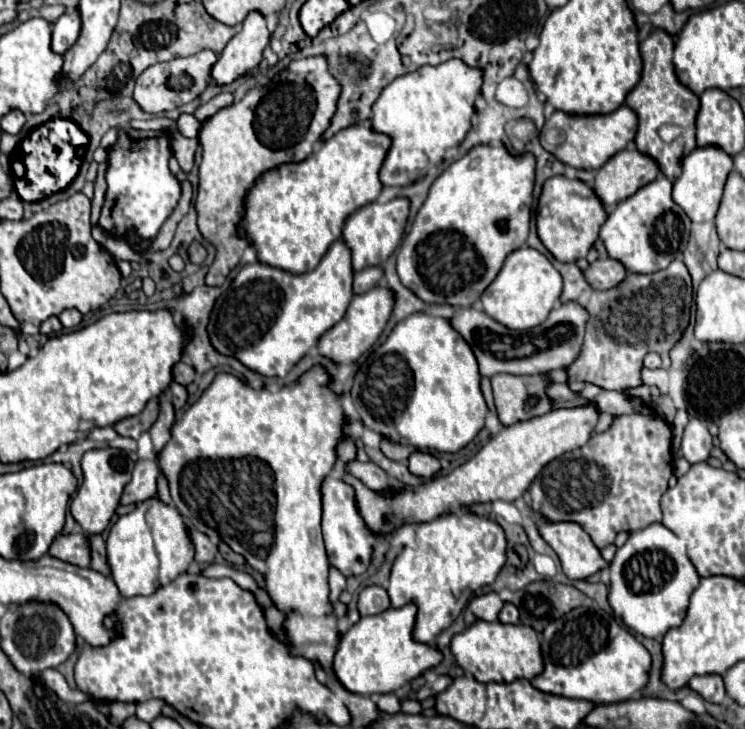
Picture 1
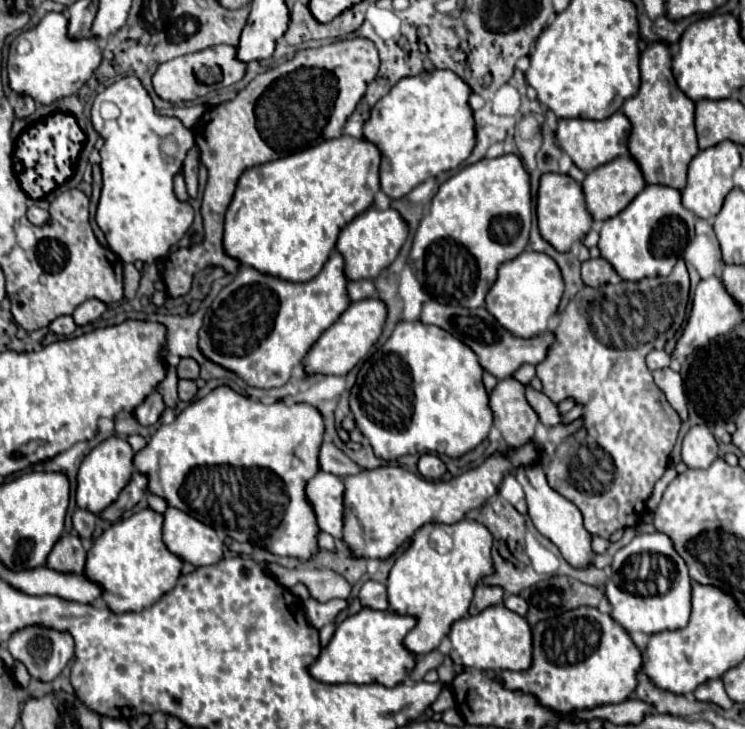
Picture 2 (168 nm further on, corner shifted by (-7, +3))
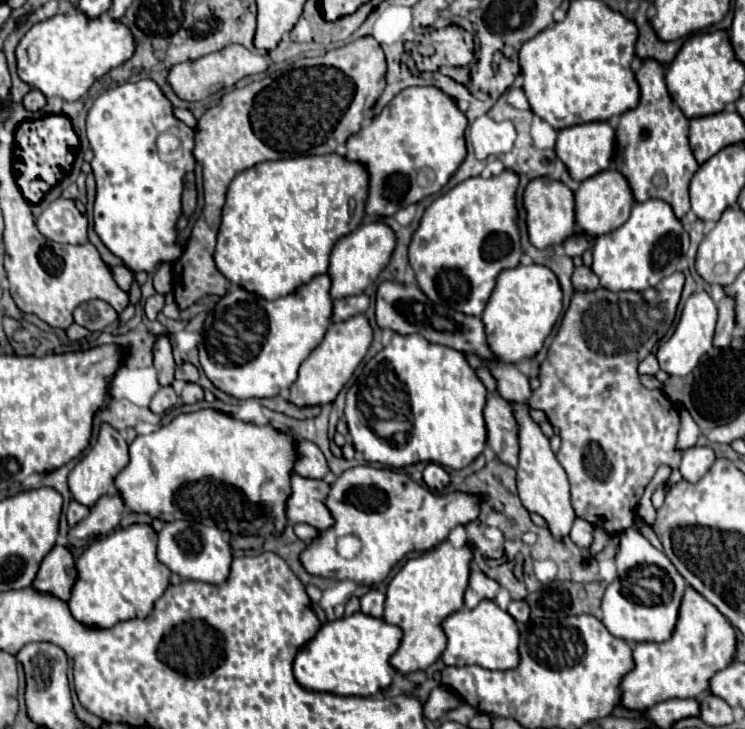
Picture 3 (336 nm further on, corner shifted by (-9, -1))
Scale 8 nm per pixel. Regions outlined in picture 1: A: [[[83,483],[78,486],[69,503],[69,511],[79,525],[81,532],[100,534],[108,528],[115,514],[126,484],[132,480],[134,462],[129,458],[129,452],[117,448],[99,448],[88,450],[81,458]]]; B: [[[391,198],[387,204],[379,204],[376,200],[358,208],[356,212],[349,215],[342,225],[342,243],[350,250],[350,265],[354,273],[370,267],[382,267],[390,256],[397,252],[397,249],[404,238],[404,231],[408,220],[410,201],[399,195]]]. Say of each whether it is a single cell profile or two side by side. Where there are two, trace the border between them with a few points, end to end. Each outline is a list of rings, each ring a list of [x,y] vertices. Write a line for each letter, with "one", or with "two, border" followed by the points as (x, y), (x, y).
A: one
B: one

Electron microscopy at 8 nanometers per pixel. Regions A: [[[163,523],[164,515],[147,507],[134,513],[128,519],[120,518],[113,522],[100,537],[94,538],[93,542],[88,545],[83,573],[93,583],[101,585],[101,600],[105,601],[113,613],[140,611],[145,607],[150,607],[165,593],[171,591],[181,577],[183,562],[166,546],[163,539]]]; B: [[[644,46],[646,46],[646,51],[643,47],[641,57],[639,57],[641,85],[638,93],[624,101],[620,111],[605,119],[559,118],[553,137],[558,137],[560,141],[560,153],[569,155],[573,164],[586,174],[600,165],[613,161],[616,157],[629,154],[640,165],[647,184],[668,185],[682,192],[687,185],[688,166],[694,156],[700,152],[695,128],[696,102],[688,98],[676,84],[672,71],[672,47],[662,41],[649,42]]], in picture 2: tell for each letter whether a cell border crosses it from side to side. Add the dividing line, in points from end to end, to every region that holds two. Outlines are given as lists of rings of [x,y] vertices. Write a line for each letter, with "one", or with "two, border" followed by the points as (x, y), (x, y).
A: one
B: two, border (622, 110), (631, 124), (627, 137), (627, 151), (629, 153)

